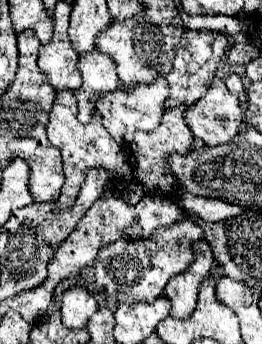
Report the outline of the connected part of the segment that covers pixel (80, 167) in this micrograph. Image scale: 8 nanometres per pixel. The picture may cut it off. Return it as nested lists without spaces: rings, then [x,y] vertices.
[[[57,93],[57,99],[55,99],[53,109],[51,109],[51,121],[47,125],[47,137],[55,147],[59,147],[59,151],[63,155],[65,185],[63,185],[61,197],[57,201],[59,209],[65,209],[75,201],[75,197],[79,193],[79,187],[85,181],[85,175],[91,167],[105,167],[111,173],[111,181],[117,187],[127,185],[129,181],[133,181],[133,169],[131,169],[131,163],[129,163],[129,155],[107,133],[107,129],[101,123],[99,113],[93,113],[93,119],[85,125],[77,121],[77,101],[75,101],[73,93]]]

